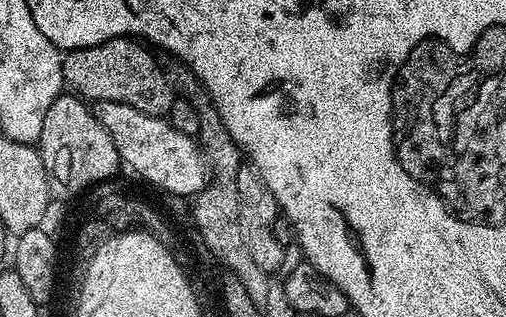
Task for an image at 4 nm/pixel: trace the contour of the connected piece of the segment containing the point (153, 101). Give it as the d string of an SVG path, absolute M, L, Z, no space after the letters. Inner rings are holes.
M134 37L109 39L100 45L68 51L62 57L62 82L73 94L87 101L120 101L120 105L132 105L132 109L140 109L140 113L162 117L169 112L176 96L168 85L161 62L156 55L154 59L153 53Z

